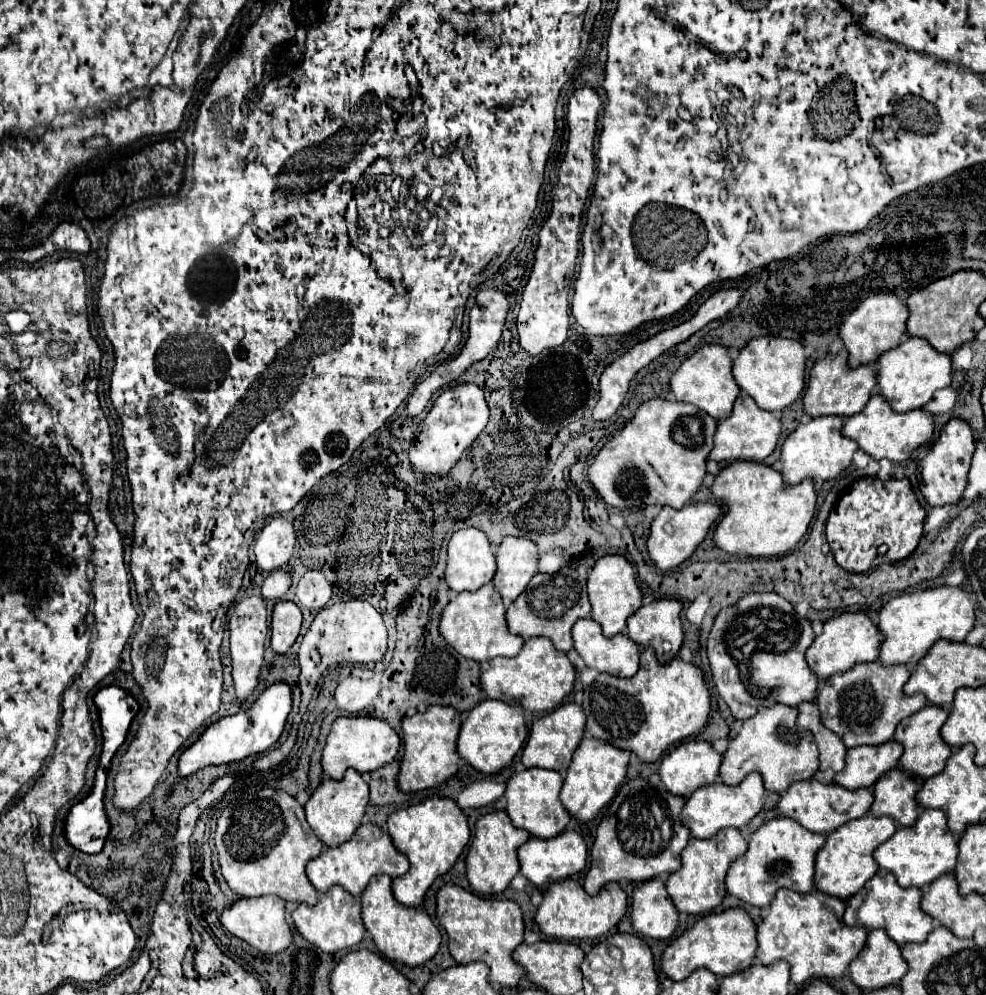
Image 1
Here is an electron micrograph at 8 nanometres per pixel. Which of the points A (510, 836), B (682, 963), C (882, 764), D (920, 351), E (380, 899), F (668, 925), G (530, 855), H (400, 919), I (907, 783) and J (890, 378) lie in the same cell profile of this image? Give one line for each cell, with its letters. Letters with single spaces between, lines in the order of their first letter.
A
B
C
D J
E H
F
G
I

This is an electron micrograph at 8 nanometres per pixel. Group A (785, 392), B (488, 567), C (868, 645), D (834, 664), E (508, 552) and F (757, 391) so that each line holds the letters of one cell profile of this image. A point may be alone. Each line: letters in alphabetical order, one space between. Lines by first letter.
A F
B
C D
E

